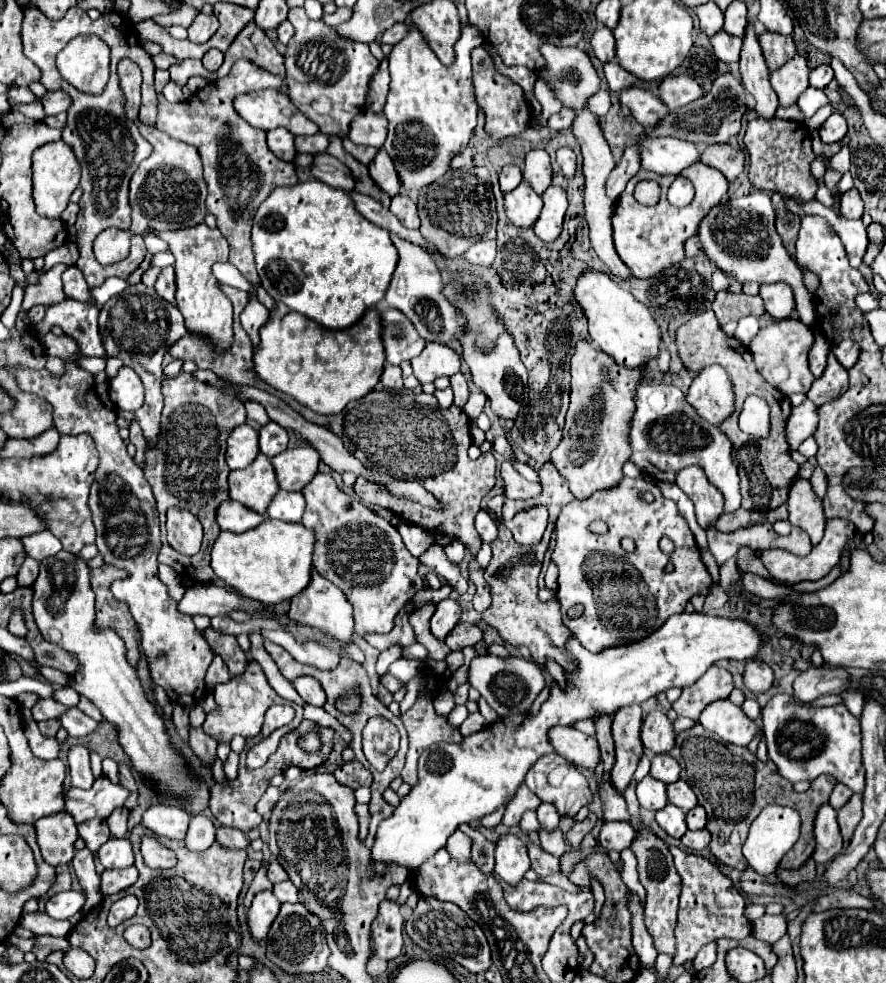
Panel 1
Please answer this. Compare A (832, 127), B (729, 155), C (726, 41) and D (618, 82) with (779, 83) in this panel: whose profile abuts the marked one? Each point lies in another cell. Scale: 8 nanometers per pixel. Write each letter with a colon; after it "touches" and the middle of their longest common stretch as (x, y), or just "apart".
A: apart
B: apart
C: apart
D: apart

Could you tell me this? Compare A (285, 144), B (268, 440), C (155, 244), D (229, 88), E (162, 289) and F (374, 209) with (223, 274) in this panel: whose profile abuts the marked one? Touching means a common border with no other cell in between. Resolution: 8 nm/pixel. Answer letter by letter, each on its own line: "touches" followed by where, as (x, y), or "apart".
A: apart
B: apart
C: apart
D: touches (241, 273)
E: apart
F: apart

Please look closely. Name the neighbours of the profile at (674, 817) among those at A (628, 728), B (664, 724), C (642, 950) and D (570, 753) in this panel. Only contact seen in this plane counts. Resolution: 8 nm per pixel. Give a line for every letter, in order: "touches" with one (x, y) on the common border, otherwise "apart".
A: apart
B: apart
C: apart
D: apart

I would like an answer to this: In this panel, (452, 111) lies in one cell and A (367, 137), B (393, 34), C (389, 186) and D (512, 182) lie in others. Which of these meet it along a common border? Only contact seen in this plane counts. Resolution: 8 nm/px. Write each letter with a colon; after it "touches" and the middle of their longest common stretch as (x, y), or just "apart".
A: touches (387, 128)
B: touches (404, 36)
C: touches (393, 166)
D: apart

